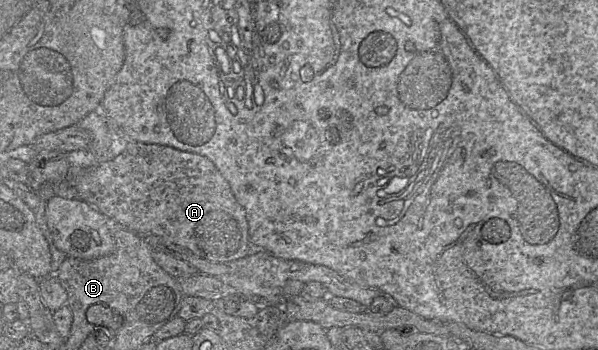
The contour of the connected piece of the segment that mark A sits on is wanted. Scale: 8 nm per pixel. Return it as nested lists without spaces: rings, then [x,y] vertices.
[[[129,141],[125,149],[112,160],[90,167],[71,166],[71,184],[76,190],[76,198],[90,204],[100,213],[114,220],[121,227],[135,234],[154,235],[163,238],[165,241],[182,247],[195,256],[210,262],[230,263],[247,256],[253,250],[243,207],[236,201],[228,182],[223,178],[215,165],[208,158],[199,154],[178,150],[170,146]]]

